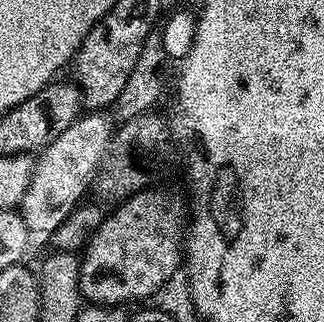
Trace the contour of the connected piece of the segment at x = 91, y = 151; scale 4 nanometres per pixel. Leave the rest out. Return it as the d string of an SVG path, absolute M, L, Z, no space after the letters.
M88 111L77 117L54 143L41 149L35 158L30 187L26 187L26 195L22 195L18 211L26 223L29 234L44 233L50 235L85 200L84 192L89 192L93 184L96 170L99 169L108 147L112 144L114 125L107 116L100 111Z

